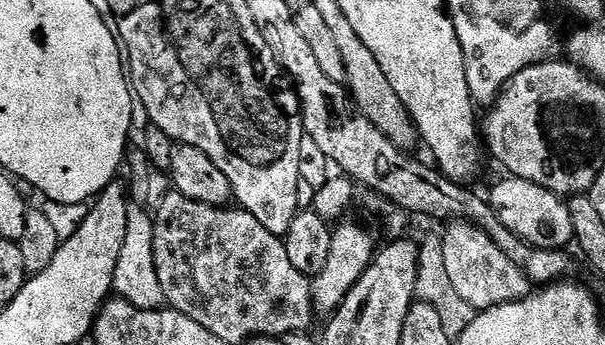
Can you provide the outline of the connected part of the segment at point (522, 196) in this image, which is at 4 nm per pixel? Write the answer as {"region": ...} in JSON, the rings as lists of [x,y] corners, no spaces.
{"region":[[[504,177],[501,183],[492,187],[490,206],[493,213],[506,225],[510,233],[514,233],[529,247],[541,247],[547,251],[559,251],[573,242],[572,222],[567,202],[553,191],[542,189],[542,185],[534,185],[525,179]]]}

